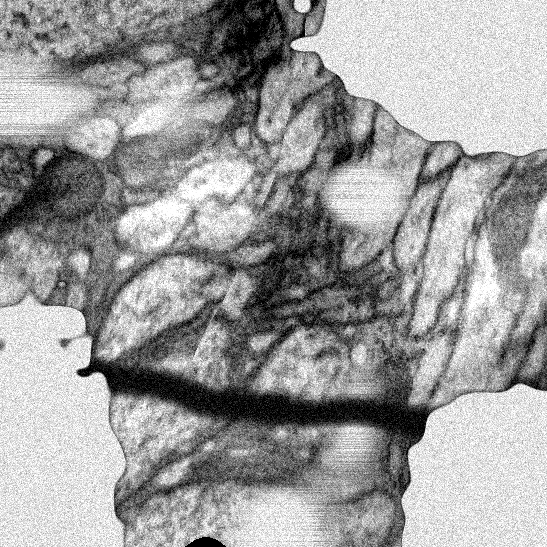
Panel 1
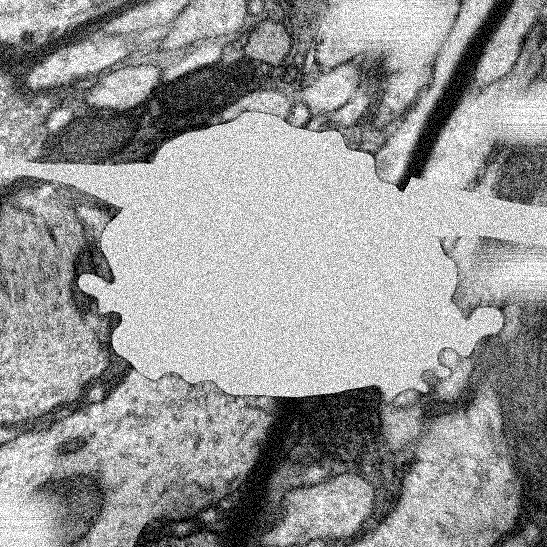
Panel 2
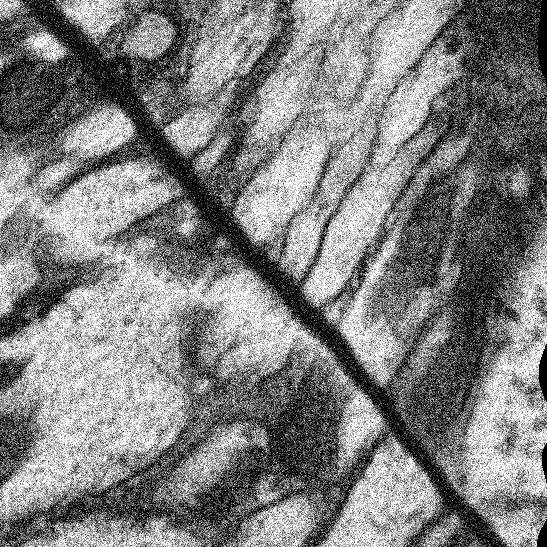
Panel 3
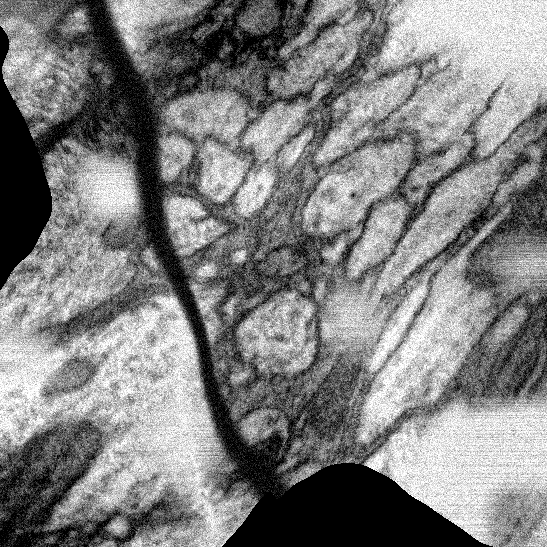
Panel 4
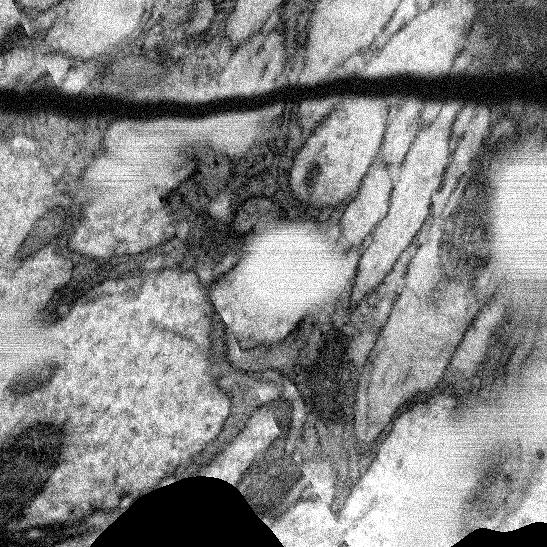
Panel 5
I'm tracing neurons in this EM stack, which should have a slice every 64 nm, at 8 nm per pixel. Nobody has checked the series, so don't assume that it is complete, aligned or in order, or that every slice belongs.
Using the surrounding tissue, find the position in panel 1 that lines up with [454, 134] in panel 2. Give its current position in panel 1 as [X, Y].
[448, 207]

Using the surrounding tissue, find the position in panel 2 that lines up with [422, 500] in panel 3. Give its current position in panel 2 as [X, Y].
[491, 510]

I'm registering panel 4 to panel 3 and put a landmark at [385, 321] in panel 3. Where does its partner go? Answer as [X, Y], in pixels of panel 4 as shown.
[487, 276]

